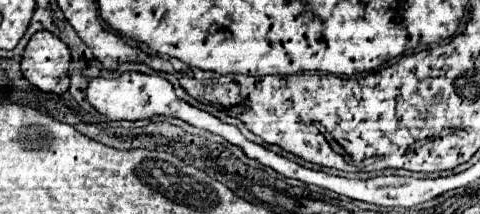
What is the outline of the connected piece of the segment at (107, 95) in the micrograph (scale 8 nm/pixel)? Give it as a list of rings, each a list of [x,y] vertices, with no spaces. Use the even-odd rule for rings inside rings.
[[[125,72],[121,74],[119,78],[115,80],[107,80],[107,78],[93,78],[89,82],[89,88],[87,88],[87,98],[89,102],[101,112],[105,114],[109,120],[129,120],[129,122],[135,122],[135,120],[143,120],[143,118],[153,118],[153,116],[175,116],[191,126],[197,126],[197,128],[203,128],[211,134],[219,134],[223,136],[229,144],[235,144],[239,146],[247,158],[253,158],[257,162],[261,162],[263,166],[269,166],[273,168],[277,174],[285,176],[285,178],[297,178],[305,184],[317,184],[317,170],[309,170],[309,168],[303,168],[283,156],[277,156],[275,152],[255,144],[255,142],[249,142],[235,126],[229,126],[229,124],[223,124],[221,120],[217,120],[215,116],[199,110],[199,108],[193,108],[189,106],[187,102],[179,100],[175,96],[175,90],[173,86],[161,78],[159,74],[153,74],[153,76],[147,76],[147,74],[139,74],[139,72]]]

